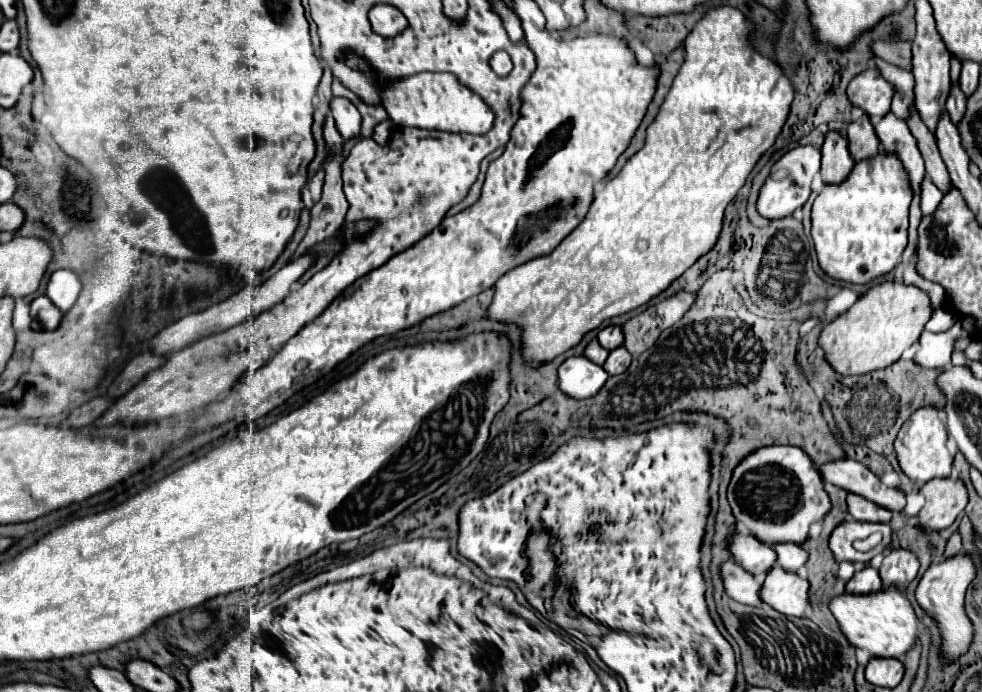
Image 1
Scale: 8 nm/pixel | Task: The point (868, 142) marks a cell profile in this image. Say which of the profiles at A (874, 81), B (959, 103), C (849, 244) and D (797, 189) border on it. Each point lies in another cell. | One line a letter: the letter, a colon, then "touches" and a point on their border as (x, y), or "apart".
A: touches (869, 117)
B: apart
C: touches (868, 157)
D: apart

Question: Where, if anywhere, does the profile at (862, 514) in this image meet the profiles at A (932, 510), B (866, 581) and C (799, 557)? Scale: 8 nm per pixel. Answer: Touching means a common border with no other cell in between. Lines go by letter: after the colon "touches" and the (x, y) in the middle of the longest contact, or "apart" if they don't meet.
A: apart
B: apart
C: apart

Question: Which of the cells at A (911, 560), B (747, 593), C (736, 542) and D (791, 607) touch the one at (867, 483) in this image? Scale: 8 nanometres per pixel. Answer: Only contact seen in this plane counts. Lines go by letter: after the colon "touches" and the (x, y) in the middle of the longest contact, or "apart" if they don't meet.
A: apart
B: apart
C: apart
D: apart

